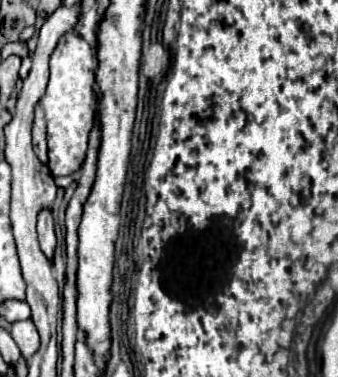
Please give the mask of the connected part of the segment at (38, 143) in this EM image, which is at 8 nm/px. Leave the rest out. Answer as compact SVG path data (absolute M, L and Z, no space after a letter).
M37 105L35 111L35 123L33 123L33 147L43 165L47 165L47 141L45 141L45 117L41 105Z

